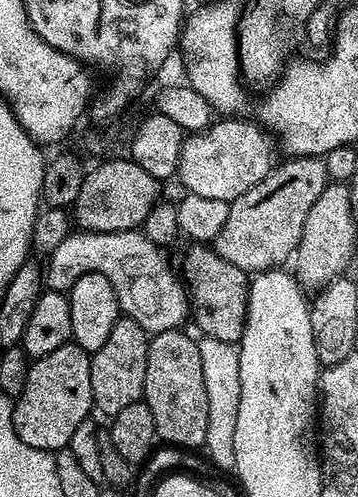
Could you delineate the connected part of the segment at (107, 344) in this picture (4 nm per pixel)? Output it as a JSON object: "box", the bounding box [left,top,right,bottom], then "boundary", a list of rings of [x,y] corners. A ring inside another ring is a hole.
{"box":[91,317,150,417],"boundary":[[[119,317],[116,325],[112,325],[112,333],[108,333],[108,341],[104,341],[104,345],[100,345],[100,349],[91,354],[94,407],[102,410],[106,417],[113,417],[120,413],[120,409],[128,409],[128,405],[142,399],[144,369],[148,369],[149,344],[150,339],[146,331],[140,329],[136,321]]]}

